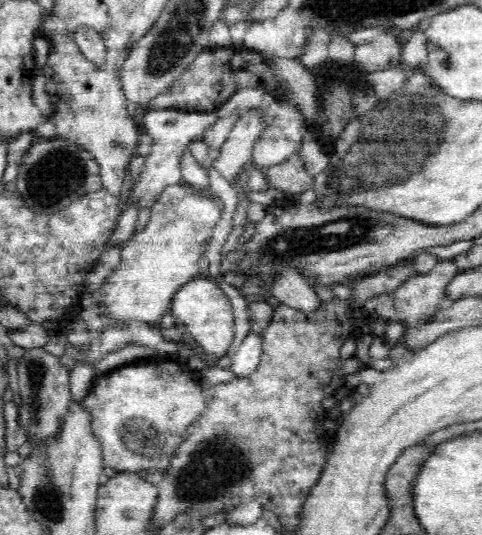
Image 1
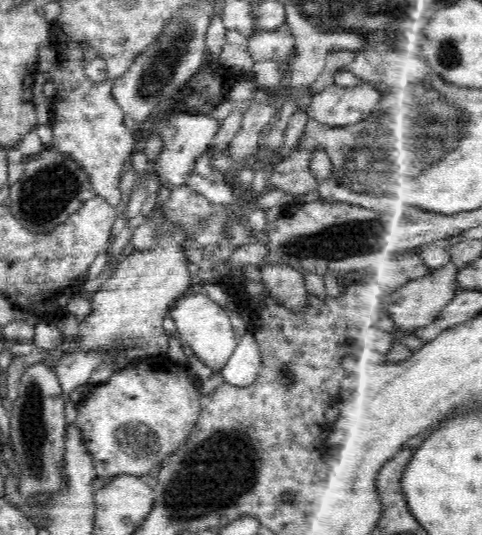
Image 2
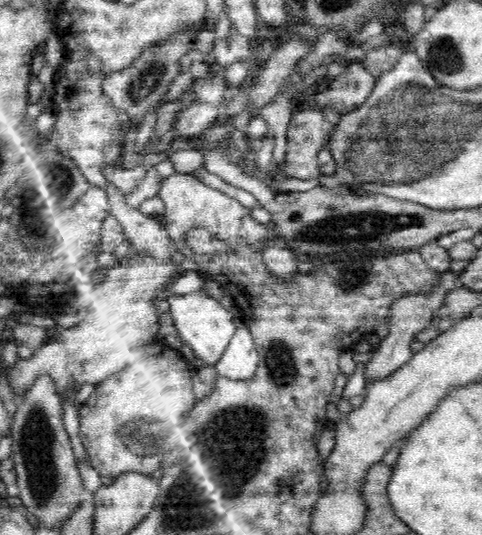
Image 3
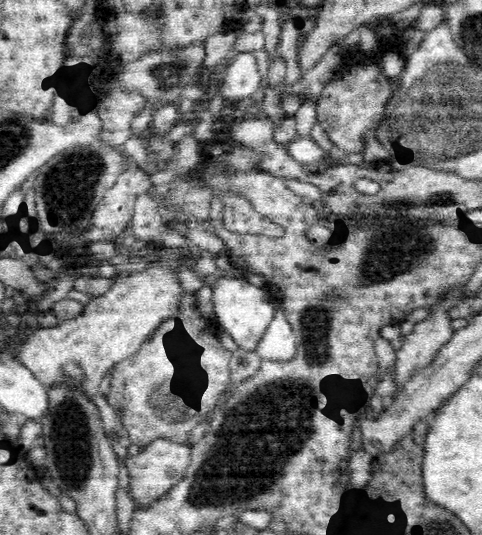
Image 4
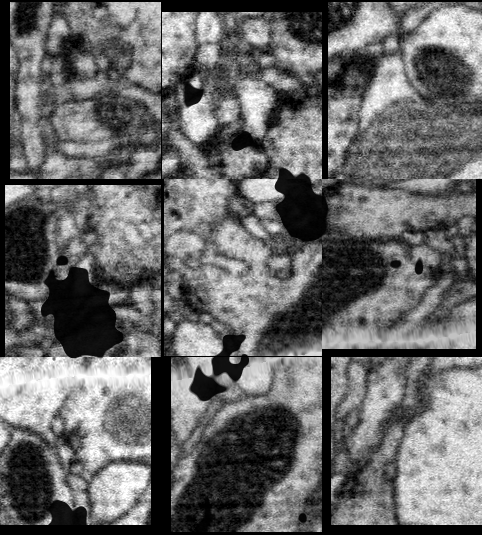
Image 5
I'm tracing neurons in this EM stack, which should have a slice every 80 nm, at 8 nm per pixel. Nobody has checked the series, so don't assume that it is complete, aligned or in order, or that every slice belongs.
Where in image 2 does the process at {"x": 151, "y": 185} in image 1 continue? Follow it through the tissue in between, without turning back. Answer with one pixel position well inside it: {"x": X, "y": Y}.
{"x": 185, "y": 137}

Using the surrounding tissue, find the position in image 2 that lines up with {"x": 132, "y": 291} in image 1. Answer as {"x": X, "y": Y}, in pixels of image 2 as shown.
{"x": 131, "y": 297}

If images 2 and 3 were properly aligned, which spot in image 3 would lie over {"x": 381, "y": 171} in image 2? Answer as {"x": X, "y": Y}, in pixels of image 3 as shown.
{"x": 377, "y": 160}

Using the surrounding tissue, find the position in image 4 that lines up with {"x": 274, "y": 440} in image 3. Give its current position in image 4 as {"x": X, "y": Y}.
{"x": 313, "y": 418}

